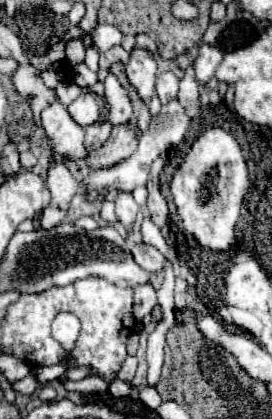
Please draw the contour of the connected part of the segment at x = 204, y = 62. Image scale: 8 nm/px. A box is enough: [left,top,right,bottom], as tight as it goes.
[194,43,222,83]

